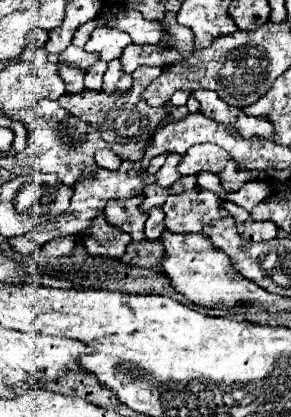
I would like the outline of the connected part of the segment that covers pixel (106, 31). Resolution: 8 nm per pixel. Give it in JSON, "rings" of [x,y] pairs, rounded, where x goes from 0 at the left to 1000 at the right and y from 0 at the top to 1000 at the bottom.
{"rings":[[[330,67],[309,86],[309,96],[296,101],[289,120],[302,125],[330,125],[344,134],[344,144],[378,149],[392,139],[412,139],[419,120],[447,106],[454,96],[440,91],[440,82],[426,82],[419,72],[399,67]]]}

